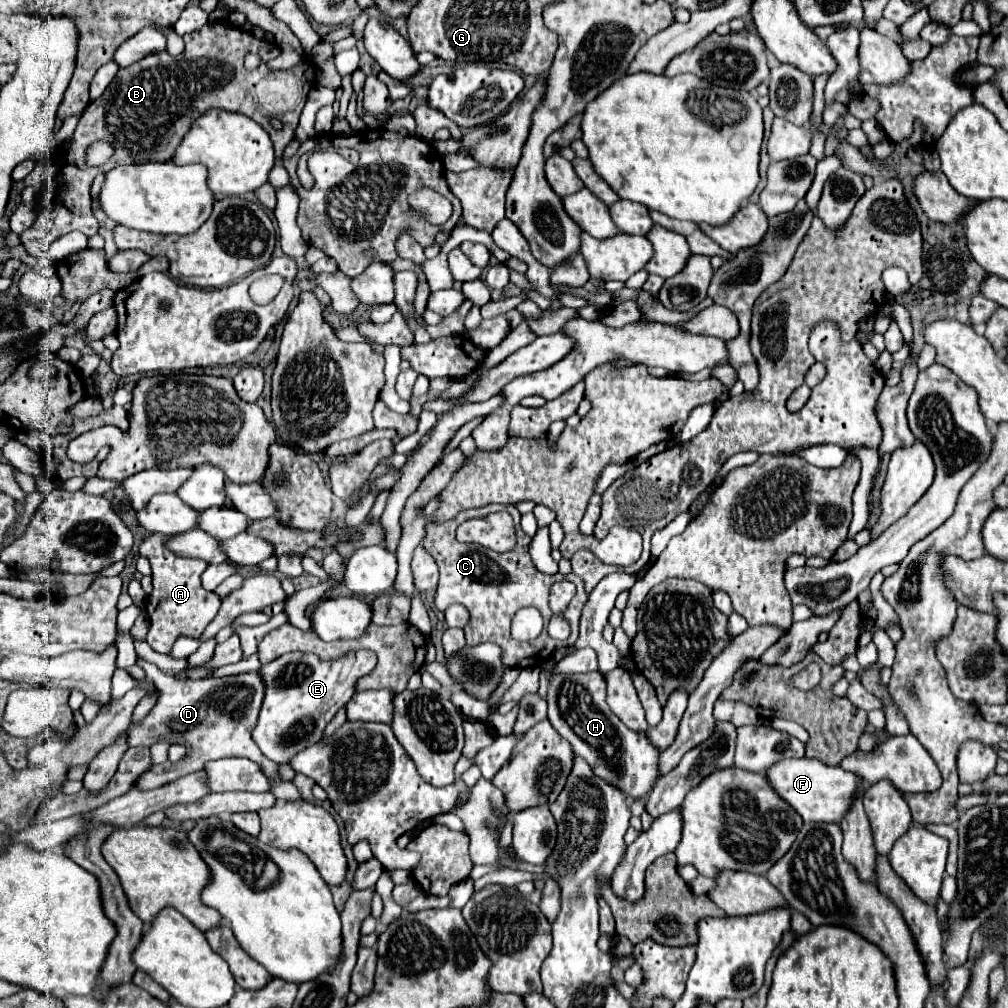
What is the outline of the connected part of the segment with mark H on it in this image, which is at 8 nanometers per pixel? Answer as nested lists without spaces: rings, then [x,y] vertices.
[[[598,672],[588,674],[554,674],[548,686],[548,720],[556,732],[572,742],[578,752],[594,770],[596,776],[606,778],[620,786],[630,798],[640,798],[652,790],[658,770],[658,750],[648,744],[646,734],[628,730],[606,704],[606,680]]]

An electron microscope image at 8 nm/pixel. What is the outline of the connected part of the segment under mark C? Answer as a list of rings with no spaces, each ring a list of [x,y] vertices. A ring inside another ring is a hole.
[[[490,504],[486,508],[480,510],[466,510],[460,512],[456,518],[444,522],[444,524],[428,524],[426,526],[426,538],[424,538],[424,548],[434,556],[438,568],[440,568],[440,582],[436,588],[436,608],[438,610],[446,610],[450,604],[464,604],[470,612],[470,622],[466,626],[466,644],[468,646],[476,646],[480,642],[494,642],[504,650],[504,664],[506,666],[518,666],[518,668],[530,668],[530,666],[540,666],[544,664],[548,658],[552,658],[554,650],[560,646],[566,646],[564,642],[552,640],[546,632],[546,626],[552,618],[552,610],[548,606],[548,594],[550,594],[550,586],[554,582],[560,580],[572,580],[578,588],[576,592],[576,600],[572,600],[574,608],[568,610],[568,624],[572,628],[572,634],[568,640],[576,642],[578,640],[578,620],[582,616],[582,608],[588,600],[588,594],[584,590],[584,582],[582,578],[568,574],[542,574],[536,570],[536,566],[532,564],[532,558],[528,554],[528,546],[530,546],[532,538],[528,534],[522,532],[520,528],[520,512],[516,510],[516,506],[504,506],[504,504]],[[506,510],[516,524],[516,532],[518,532],[518,544],[514,550],[498,554],[492,552],[488,548],[482,548],[478,544],[464,544],[460,546],[460,542],[456,538],[452,538],[452,530],[458,528],[460,522],[464,522],[466,518],[474,518],[474,516],[486,516],[490,512],[500,512]],[[524,606],[534,606],[542,612],[544,616],[544,630],[542,634],[534,640],[534,642],[518,642],[510,636],[510,620],[512,616],[524,608]]]

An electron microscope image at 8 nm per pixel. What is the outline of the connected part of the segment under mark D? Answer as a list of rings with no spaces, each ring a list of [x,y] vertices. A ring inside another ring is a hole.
[[[138,658],[138,666],[146,670],[146,678],[160,688],[160,702],[150,710],[140,726],[128,730],[130,746],[152,746],[156,742],[182,744],[186,746],[186,756],[176,764],[158,764],[146,770],[134,784],[138,790],[152,790],[174,782],[180,776],[202,770],[206,762],[226,758],[226,756],[246,756],[264,766],[264,772],[272,780],[272,792],[280,800],[302,800],[302,794],[292,782],[282,782],[276,774],[276,764],[264,758],[252,740],[252,730],[256,728],[258,714],[264,702],[264,680],[260,672],[224,676],[224,678],[204,678],[204,680],[178,680],[160,672],[154,664]]]

